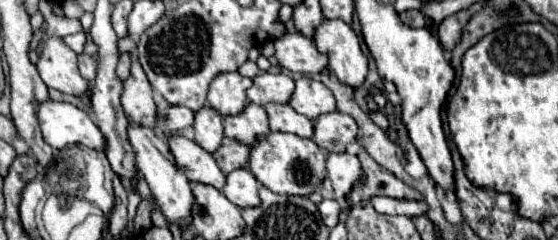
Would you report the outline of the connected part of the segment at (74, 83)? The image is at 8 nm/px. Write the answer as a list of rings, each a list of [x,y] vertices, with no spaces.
[[[62,38],[44,42],[44,52],[38,58],[36,68],[48,88],[56,88],[76,98],[82,98],[88,92],[90,84],[78,72],[76,54],[62,42]]]

